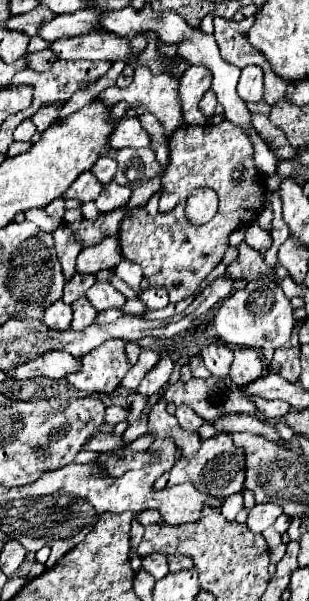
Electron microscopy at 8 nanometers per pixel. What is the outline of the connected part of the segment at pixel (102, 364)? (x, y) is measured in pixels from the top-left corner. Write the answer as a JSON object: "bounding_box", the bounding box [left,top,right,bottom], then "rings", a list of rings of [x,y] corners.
{"bounding_box":[67,339,129,395],"rings":[[[119,339],[105,341],[91,353],[81,357],[81,369],[67,375],[67,381],[87,395],[113,393],[129,371],[125,343]]]}

